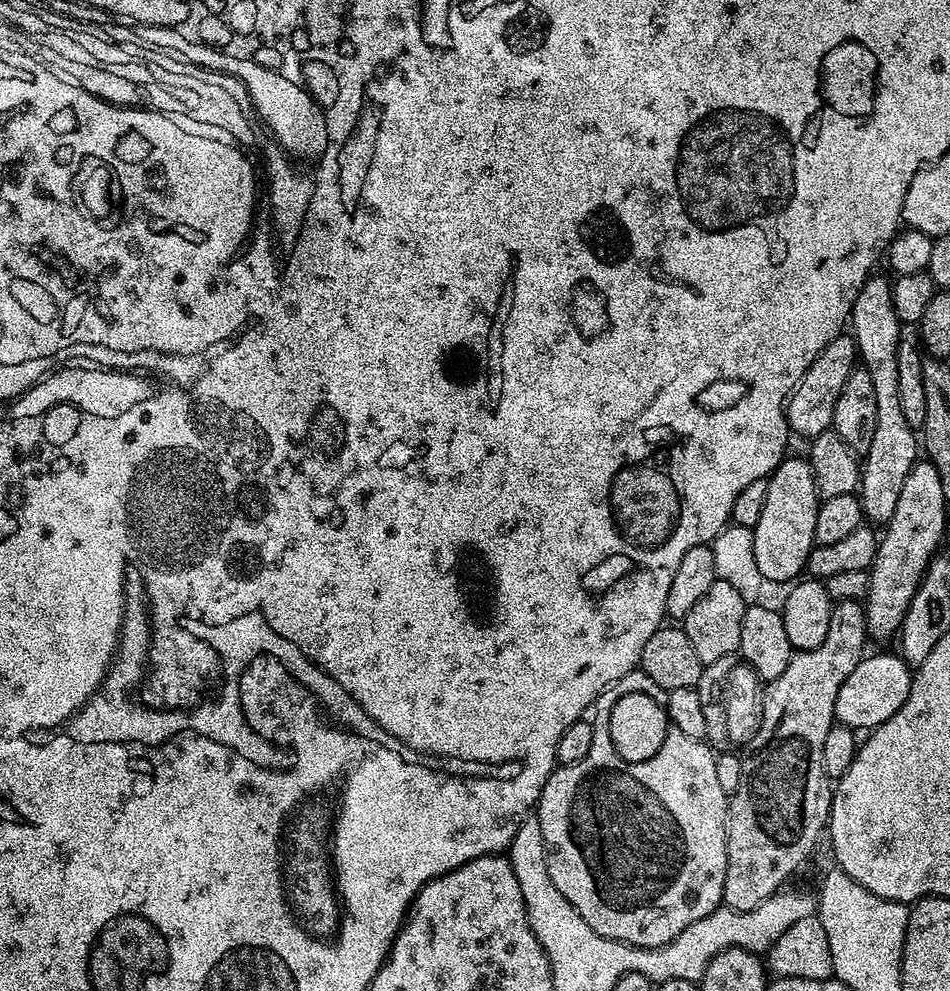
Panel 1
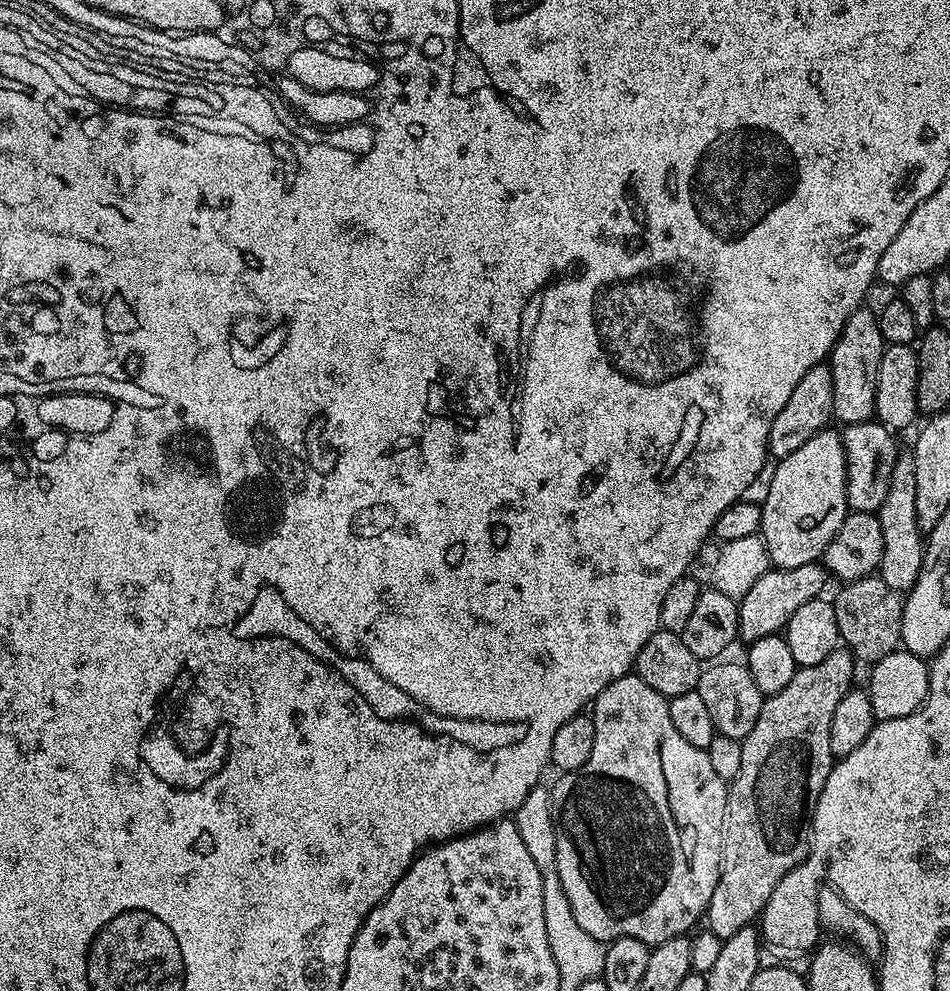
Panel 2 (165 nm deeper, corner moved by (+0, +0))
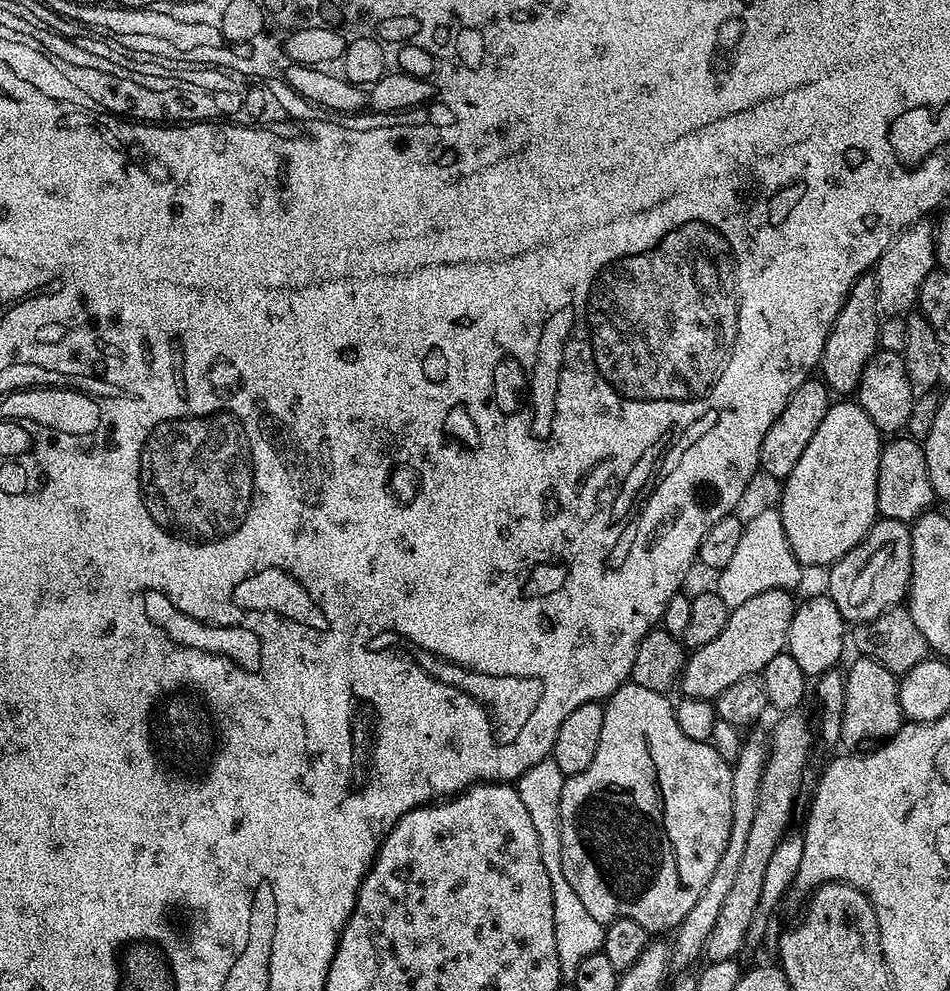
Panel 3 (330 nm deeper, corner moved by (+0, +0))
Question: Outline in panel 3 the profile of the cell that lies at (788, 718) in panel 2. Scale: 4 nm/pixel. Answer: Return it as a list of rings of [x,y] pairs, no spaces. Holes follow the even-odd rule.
[[[784,714],[779,717],[776,729],[770,735],[770,747],[768,749],[768,761],[766,770],[762,774],[762,786],[758,794],[758,810],[754,813],[754,822],[750,822],[750,838],[746,841],[746,850],[742,854],[742,867],[738,870],[734,887],[728,891],[722,911],[718,914],[718,922],[714,922],[714,930],[710,938],[706,938],[704,956],[711,962],[737,959],[740,951],[748,944],[748,931],[752,925],[752,919],[756,913],[756,907],[762,894],[762,878],[766,875],[766,862],[770,862],[770,854],[774,854],[774,848],[778,842],[793,827],[792,811],[796,808],[796,799],[804,788],[804,775],[808,772],[808,759],[812,756],[812,736],[814,740],[814,728],[800,717],[800,714]]]

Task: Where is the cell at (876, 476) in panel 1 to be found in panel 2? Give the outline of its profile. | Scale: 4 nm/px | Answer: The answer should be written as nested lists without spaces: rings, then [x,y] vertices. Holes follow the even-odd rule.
[[[904,450],[896,459],[890,478],[890,490],[878,513],[884,543],[878,575],[886,582],[886,586],[901,594],[907,594],[914,586],[924,562],[926,540],[922,535],[922,525],[918,522],[917,495],[918,481],[914,479],[914,458],[911,451]]]

